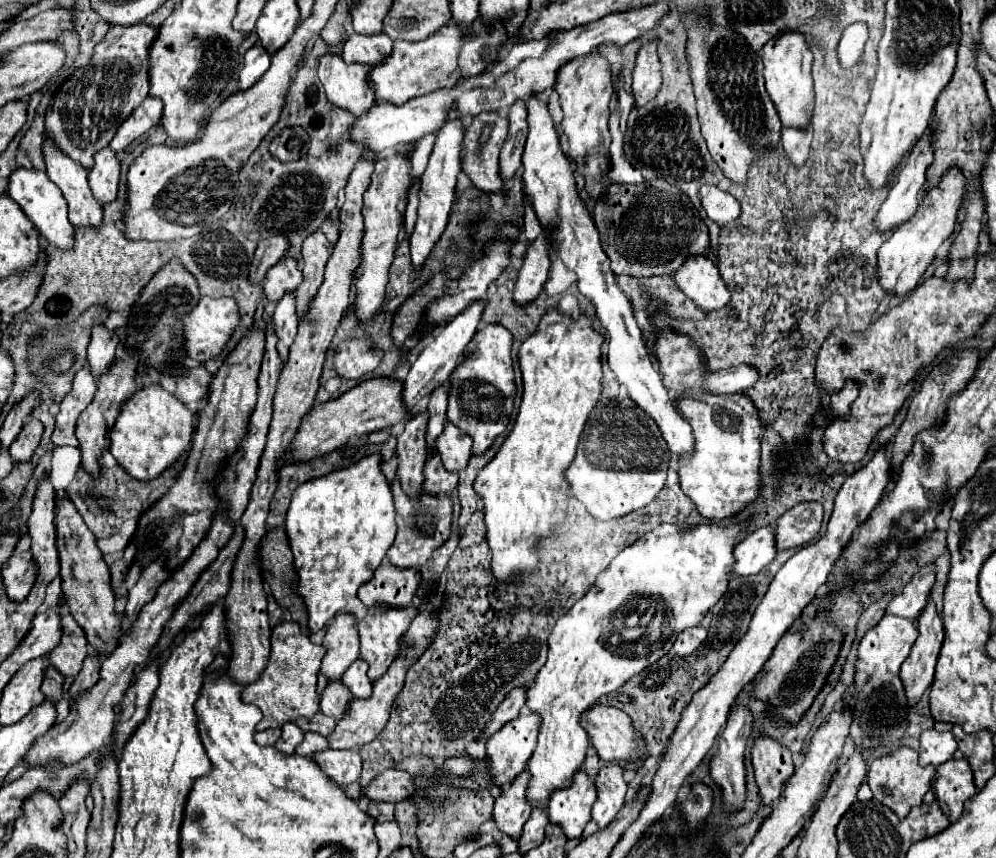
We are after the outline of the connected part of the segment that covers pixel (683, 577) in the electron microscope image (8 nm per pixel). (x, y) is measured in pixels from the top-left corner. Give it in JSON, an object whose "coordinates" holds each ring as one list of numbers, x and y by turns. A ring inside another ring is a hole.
{"coordinates":[[668,523,656,527,620,551,610,567,598,575,590,591,556,621,548,637,548,659,526,693,528,709,542,717,538,745,528,761,528,773,532,777,526,799,532,807,546,809,554,791,570,787,574,773,584,765,588,749,588,733,580,727,580,715,602,695,614,693,624,685,622,655,612,655,612,651,604,647,604,639,608,639,608,623,612,621,612,615,616,615,616,607,624,605,628,599,658,597,664,599,670,609,670,623,676,635,688,627,700,625,706,611,724,595,730,573,744,577,756,575,776,555,772,527,768,525,752,533,748,533,748,527,748,523,730,527,696,525,692,529],[740,533,742,537,748,533,748,537,740,541]]}

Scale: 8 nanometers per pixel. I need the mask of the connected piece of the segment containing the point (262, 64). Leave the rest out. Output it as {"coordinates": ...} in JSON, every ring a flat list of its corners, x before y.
{"coordinates":[[254,45,252,49,246,51,244,55,244,67,238,75,238,89,246,91,250,89,270,67,270,57,272,55,264,55,264,51,260,51,260,45]]}

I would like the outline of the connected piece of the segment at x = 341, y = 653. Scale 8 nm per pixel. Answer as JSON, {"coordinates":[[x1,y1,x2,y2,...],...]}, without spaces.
{"coordinates":[[340,613,326,629,324,643,326,655,322,659,322,673,328,679,340,675,360,657,360,641,354,613]]}

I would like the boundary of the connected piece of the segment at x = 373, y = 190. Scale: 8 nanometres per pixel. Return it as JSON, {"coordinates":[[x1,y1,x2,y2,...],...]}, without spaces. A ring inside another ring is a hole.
{"coordinates":[[392,155,386,159,376,159,376,169,372,175,372,183,364,193,364,225,366,233,362,239,362,265,356,273,356,315,360,321,372,319,374,313,384,303,386,283,388,283,388,269,394,259,394,251,398,245,398,233,402,229,402,213,398,211,400,197,408,197,408,191,412,187,412,161,410,155]]}

